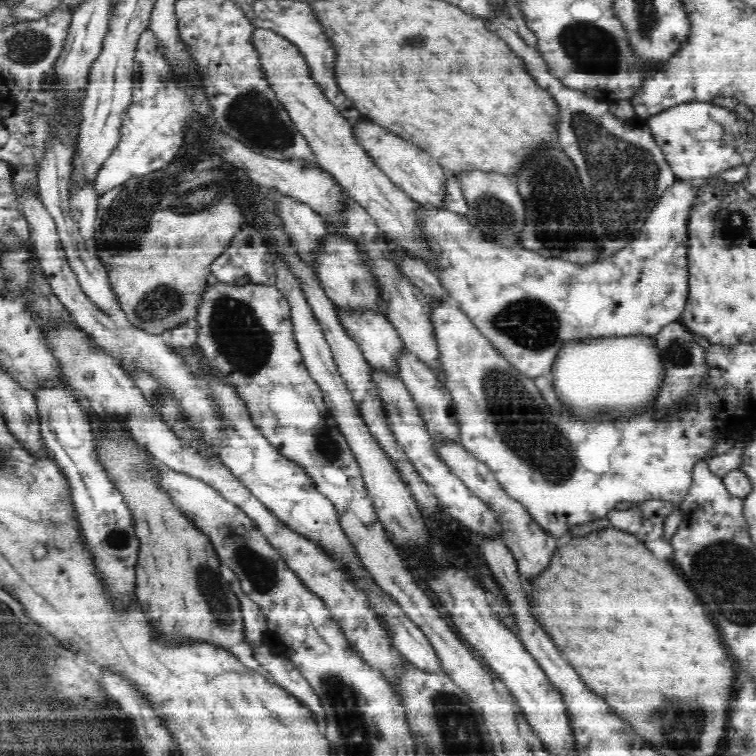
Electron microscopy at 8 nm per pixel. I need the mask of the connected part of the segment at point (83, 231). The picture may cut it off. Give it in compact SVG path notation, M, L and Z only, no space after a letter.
M92 184L84 186L80 192L74 194L72 202L69 202L71 220L76 225L78 238L82 239L84 247L90 252L94 246L95 219L97 216L97 197Z

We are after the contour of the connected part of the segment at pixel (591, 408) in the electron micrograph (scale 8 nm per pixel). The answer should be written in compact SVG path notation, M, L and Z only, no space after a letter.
M639 338L634 340L590 340L586 344L570 343L564 351L558 355L551 373L554 375L554 388L566 404L574 408L574 414L594 414L604 410L626 410L626 412L642 412L642 408L632 406L644 406L654 392L658 390L659 381L662 380L662 365L658 358L658 351L654 347L652 338Z

